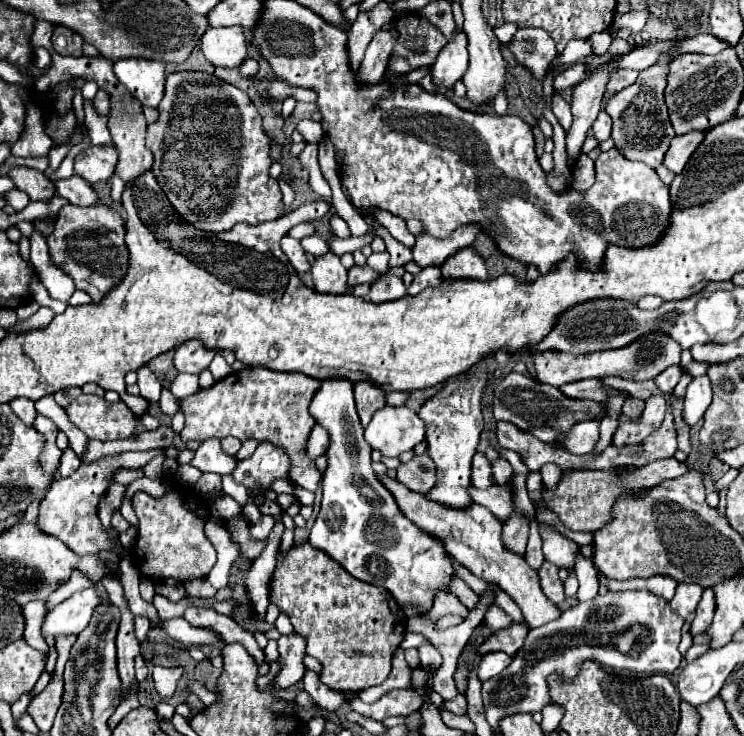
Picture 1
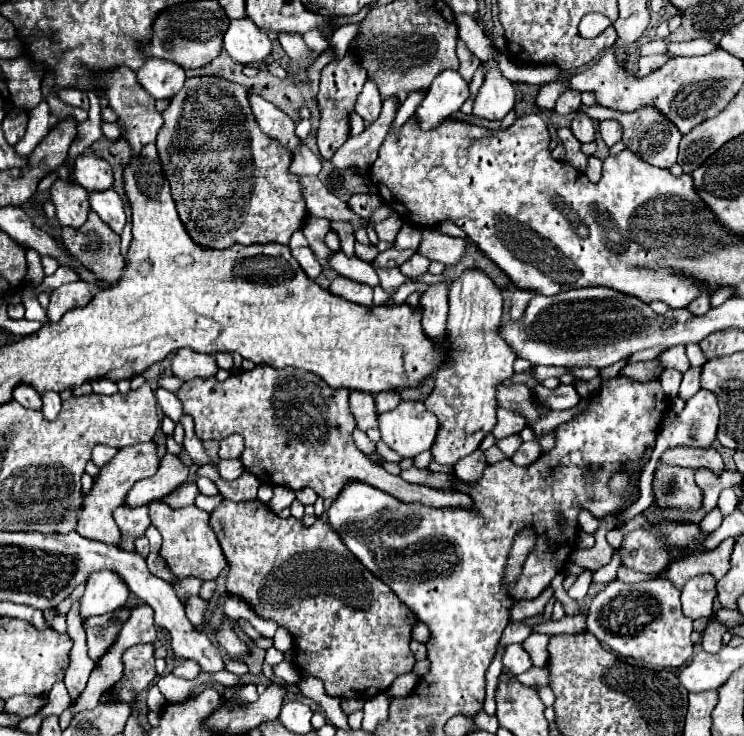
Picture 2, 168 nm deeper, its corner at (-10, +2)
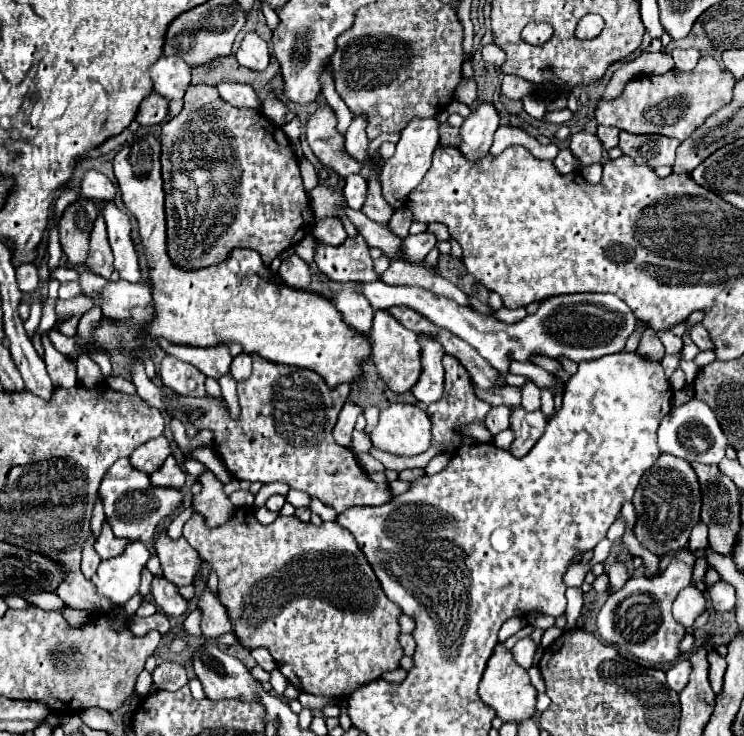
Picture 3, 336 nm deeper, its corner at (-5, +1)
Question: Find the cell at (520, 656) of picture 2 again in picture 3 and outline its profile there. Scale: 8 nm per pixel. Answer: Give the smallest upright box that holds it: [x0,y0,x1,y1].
[511,637,535,669]

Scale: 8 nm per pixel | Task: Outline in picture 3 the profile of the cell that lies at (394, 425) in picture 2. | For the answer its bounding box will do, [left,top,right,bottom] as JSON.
[371,403,431,457]

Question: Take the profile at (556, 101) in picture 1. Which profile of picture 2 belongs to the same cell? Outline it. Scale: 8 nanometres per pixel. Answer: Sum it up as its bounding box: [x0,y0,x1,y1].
[570,112,596,142]

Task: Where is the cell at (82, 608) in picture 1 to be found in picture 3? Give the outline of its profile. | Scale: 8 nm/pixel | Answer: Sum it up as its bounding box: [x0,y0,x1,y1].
[91,541,149,607]

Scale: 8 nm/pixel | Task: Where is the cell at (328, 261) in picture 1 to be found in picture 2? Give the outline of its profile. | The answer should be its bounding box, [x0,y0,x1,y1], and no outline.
[330,276,374,308]

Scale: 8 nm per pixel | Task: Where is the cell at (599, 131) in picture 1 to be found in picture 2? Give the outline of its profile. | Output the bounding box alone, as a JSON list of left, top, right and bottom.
[598,120,622,146]

